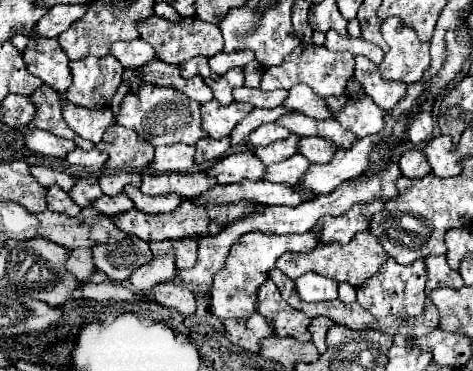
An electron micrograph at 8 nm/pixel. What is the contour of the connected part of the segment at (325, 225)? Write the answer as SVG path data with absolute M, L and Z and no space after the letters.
M373 200L369 204L355 204L349 212L341 216L323 216L317 224L321 228L321 244L327 242L339 242L339 244L349 244L349 240L357 232L365 232L369 228L369 222L373 214L383 210L385 200Z

